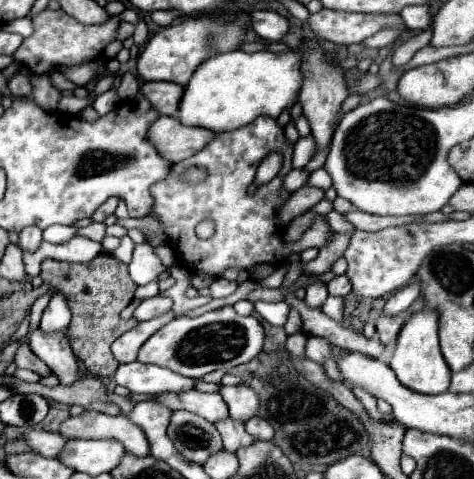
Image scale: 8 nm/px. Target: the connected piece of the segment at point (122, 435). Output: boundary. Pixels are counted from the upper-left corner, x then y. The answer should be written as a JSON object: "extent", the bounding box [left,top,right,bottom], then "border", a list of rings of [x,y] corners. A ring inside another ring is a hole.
{"extent":[60,412,148,456],"border":[[[84,412],[80,416],[68,418],[60,426],[62,436],[70,438],[104,438],[104,440],[118,440],[124,444],[126,452],[134,456],[148,456],[148,440],[144,436],[144,430],[124,414],[118,416],[106,416],[100,412]]]}

